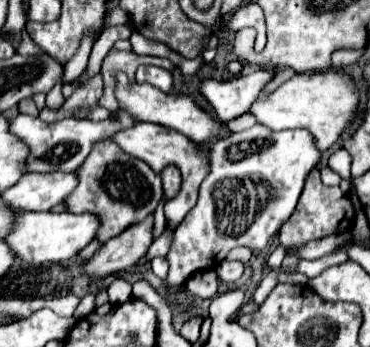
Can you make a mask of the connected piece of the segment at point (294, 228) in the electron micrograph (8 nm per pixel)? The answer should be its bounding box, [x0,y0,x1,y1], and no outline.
[279,168,351,243]

